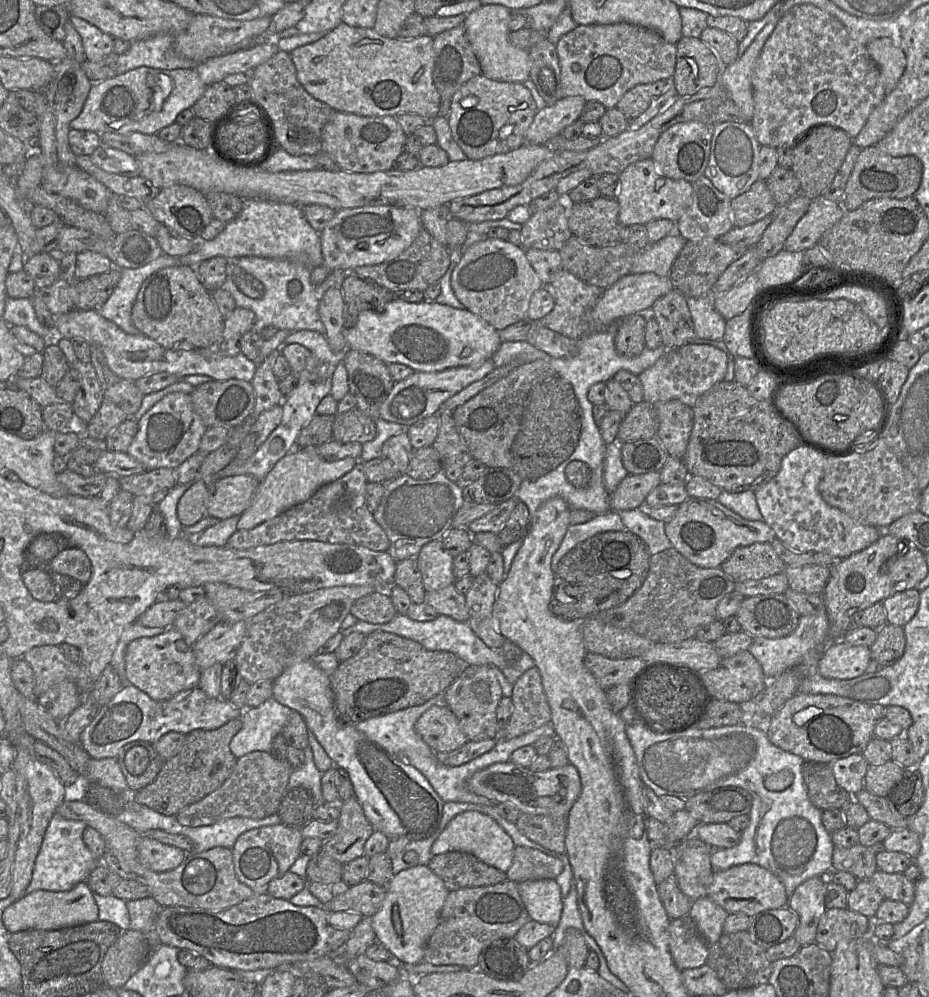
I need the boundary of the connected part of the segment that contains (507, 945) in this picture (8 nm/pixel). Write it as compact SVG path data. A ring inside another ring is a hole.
M515 937L500 938L483 948L477 969L499 981L519 981L531 963L528 950Z

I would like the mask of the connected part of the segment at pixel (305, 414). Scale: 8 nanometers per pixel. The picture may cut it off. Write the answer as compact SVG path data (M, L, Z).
M328 378L322 383L299 382L293 392L284 397L282 401L283 415L280 424L250 458L245 461L234 459L217 474L211 477L200 478L205 479L205 481L215 481L230 476L250 475L255 477L259 482L262 481L282 458L294 449L298 449L297 439L301 429L317 414L316 409L318 404L325 396L331 393L331 388L332 378Z

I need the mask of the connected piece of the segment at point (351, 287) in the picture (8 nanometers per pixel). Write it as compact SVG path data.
M347 273L340 289L344 296L343 327L353 328L364 310L382 312L390 301L390 292L373 281Z

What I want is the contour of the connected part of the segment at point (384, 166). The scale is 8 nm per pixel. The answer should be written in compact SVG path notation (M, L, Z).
M336 111L322 129L322 151L333 158L343 171L387 171L392 169L393 162L404 151L406 136L394 116L362 116Z

